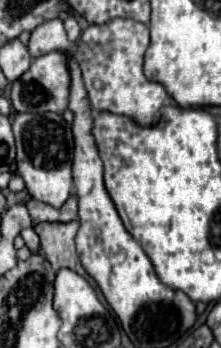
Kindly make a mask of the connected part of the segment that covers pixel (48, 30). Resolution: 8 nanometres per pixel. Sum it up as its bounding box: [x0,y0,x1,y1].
[28,20,70,58]

